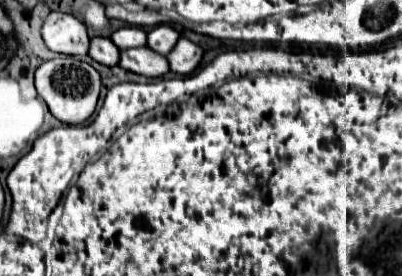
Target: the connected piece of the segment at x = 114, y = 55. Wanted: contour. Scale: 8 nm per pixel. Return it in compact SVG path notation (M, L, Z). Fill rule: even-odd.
M94 37L92 41L90 41L90 51L88 51L88 55L94 59L94 61L98 61L98 63L102 63L102 65L108 65L108 67L112 67L112 65L118 65L118 49L116 49L116 45L112 45L112 41L108 39L108 37Z

